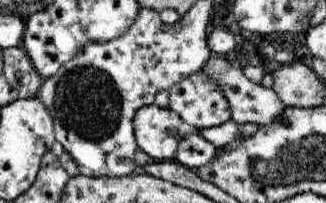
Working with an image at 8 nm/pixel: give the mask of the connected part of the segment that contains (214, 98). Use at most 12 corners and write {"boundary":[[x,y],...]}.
{"boundary":[[193,74],[168,90],[169,108],[197,128],[232,119],[225,95]]}

